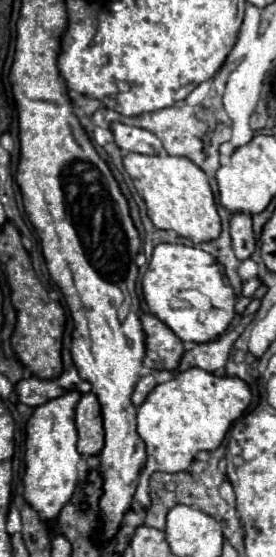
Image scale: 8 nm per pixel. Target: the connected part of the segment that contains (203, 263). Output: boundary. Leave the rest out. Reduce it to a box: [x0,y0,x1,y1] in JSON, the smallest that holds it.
[142,243,236,343]

